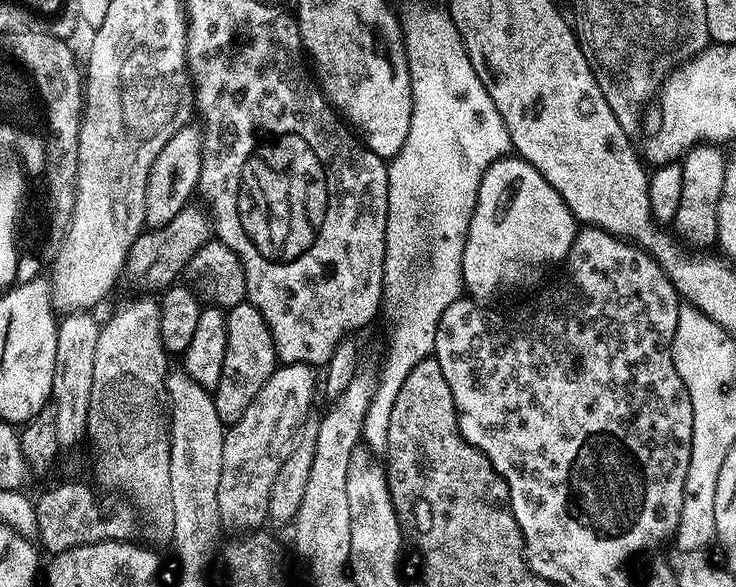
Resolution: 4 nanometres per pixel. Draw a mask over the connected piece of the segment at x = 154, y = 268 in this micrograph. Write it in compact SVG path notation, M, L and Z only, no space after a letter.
M195 206L178 210L170 222L161 228L148 228L130 246L128 260L124 263L123 279L132 283L133 293L160 294L171 288L181 278L184 267L204 251L204 244L210 238L210 222L205 211Z

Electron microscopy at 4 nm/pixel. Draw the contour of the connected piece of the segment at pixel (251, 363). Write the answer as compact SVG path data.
M245 300L227 309L227 342L226 355L223 358L222 375L213 392L215 409L222 418L235 418L256 400L258 391L270 378L270 374L278 366L272 335L262 314L253 304Z

